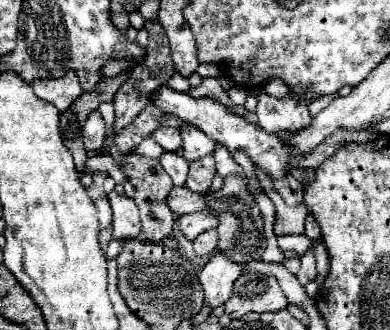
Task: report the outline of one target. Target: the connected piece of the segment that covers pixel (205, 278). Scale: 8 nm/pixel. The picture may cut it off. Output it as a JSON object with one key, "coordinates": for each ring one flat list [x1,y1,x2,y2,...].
{"coordinates":[[216,253,200,271,200,285,204,293,204,303,208,303,212,309,216,305,222,305,232,295,234,281,242,275,242,265,232,263,224,255]]}

